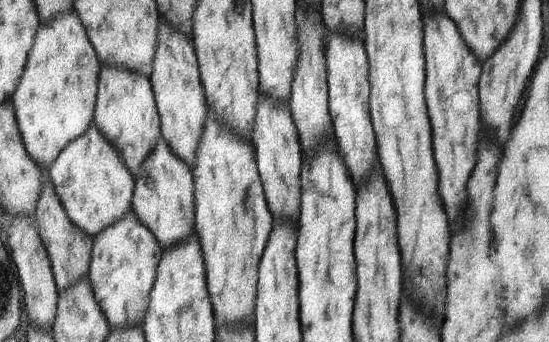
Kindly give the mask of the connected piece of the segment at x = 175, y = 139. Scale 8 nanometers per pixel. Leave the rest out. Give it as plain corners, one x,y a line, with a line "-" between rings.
160,21
160,23
161,35
153,63
153,75
150,78
154,95
157,98
158,111
161,114
161,130
163,138
168,142
172,151
194,169
197,167
199,146
209,115
197,50
193,39
174,30
173,26
169,26
166,22

